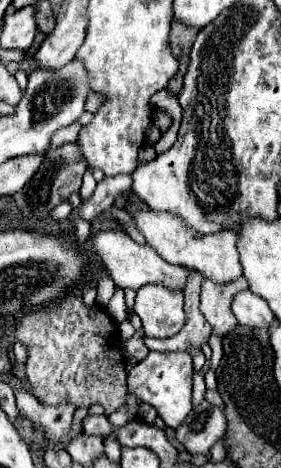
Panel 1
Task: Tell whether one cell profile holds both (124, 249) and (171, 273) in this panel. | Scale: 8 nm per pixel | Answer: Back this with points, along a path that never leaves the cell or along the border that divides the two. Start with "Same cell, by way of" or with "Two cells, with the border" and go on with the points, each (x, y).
Same cell, by way of (139, 267), (166, 268)

